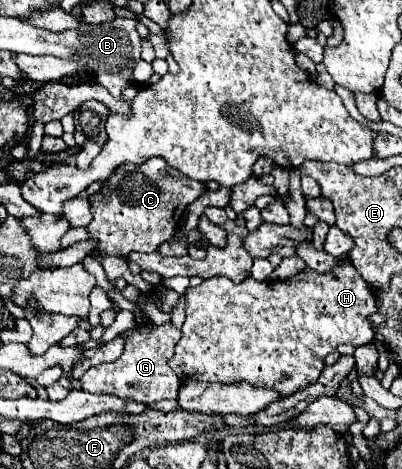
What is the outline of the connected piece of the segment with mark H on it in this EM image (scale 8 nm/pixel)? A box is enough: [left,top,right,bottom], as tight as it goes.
[169,261,377,395]

